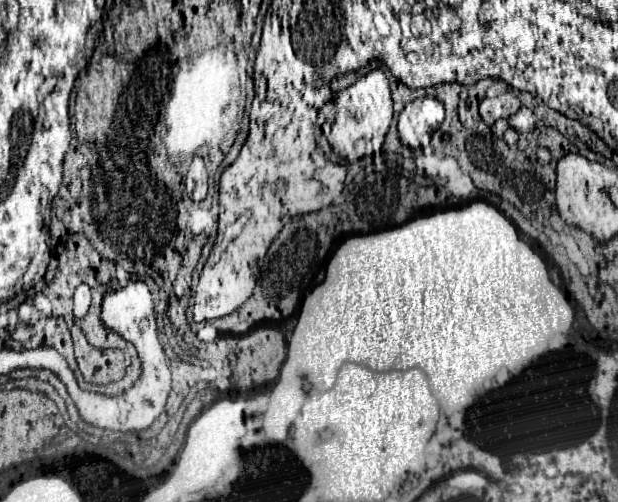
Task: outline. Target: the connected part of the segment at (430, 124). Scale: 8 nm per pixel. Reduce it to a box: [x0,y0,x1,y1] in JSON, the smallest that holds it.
[399,97,445,149]

